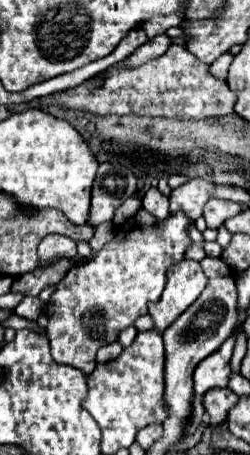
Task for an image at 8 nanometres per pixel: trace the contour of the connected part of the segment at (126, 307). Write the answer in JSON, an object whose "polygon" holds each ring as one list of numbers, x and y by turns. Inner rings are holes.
{"polygon":[[142,208,126,224,118,226,116,236,104,244,96,258,66,272,46,302,46,334,54,360,90,374,96,368,96,350,116,342,124,328,148,312,148,302,160,298,168,268,180,262,192,246,188,236,192,224,182,212,160,220]]}

